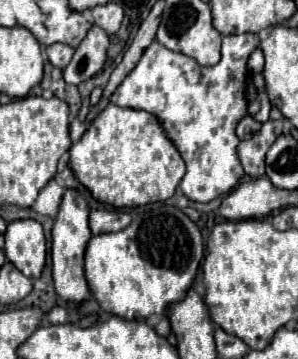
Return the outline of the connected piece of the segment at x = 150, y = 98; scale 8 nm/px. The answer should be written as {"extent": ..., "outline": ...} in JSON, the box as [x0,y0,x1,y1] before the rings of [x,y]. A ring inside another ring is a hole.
{"extent":[110,34,258,202],"outline":[[[258,34],[224,36],[222,60],[216,66],[200,66],[190,56],[152,42],[136,68],[124,78],[110,98],[116,106],[144,110],[160,120],[164,134],[172,140],[186,164],[186,174],[178,188],[188,200],[210,202],[216,196],[230,192],[244,176],[244,168],[236,152],[240,144],[236,124],[246,116],[246,86],[250,78],[246,64],[258,44]]]}

